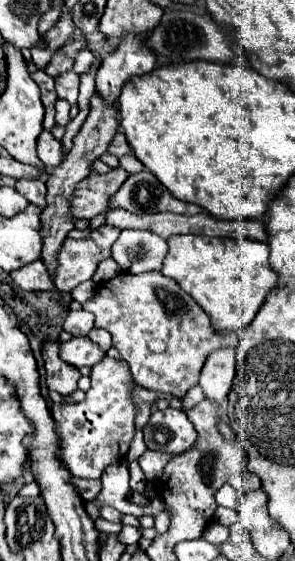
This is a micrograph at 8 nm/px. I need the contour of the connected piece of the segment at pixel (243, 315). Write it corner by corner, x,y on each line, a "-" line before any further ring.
179,234
171,236
167,244
169,252
161,274
179,282
211,316
217,330
243,330
255,318
267,294
277,286
279,274
269,266
269,246
265,242

